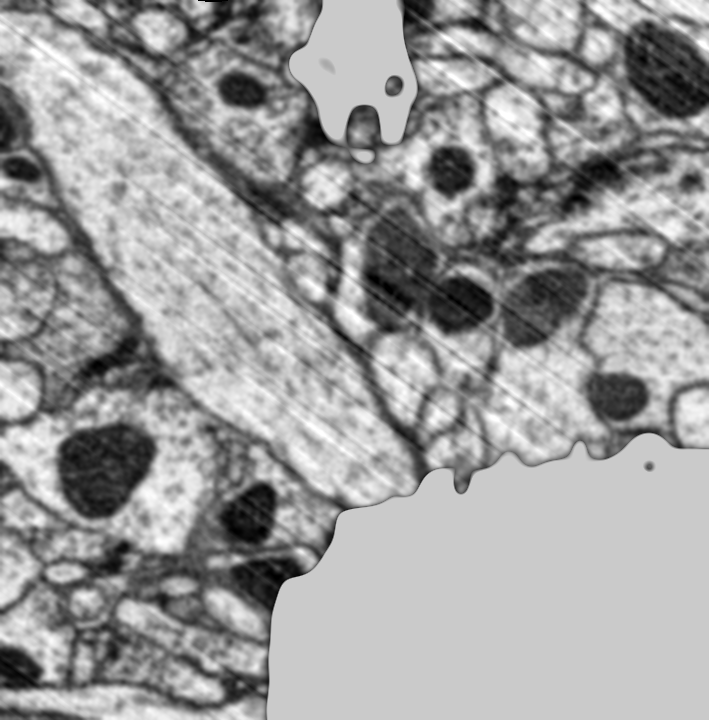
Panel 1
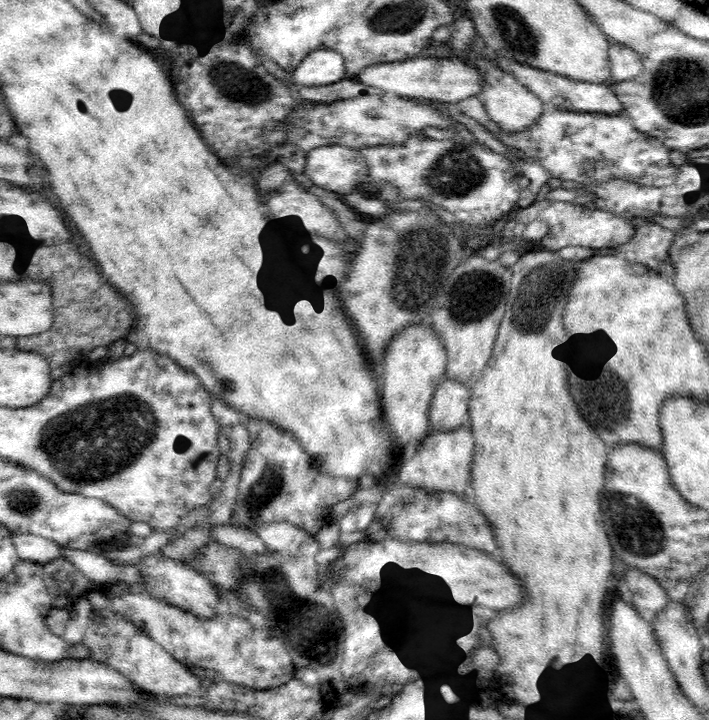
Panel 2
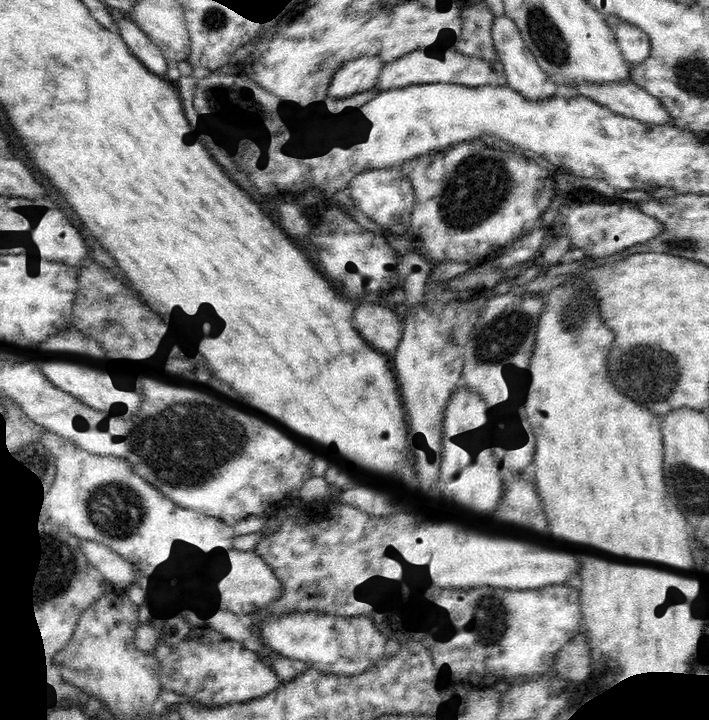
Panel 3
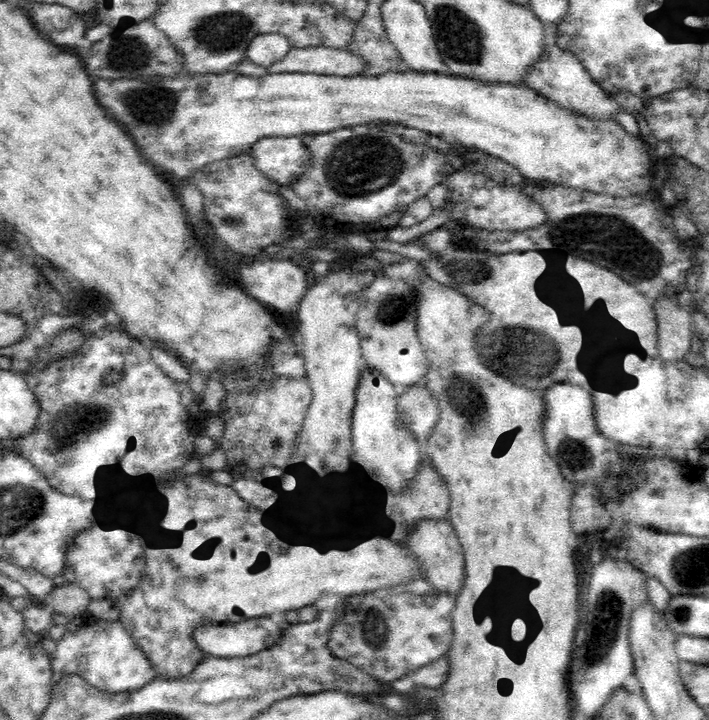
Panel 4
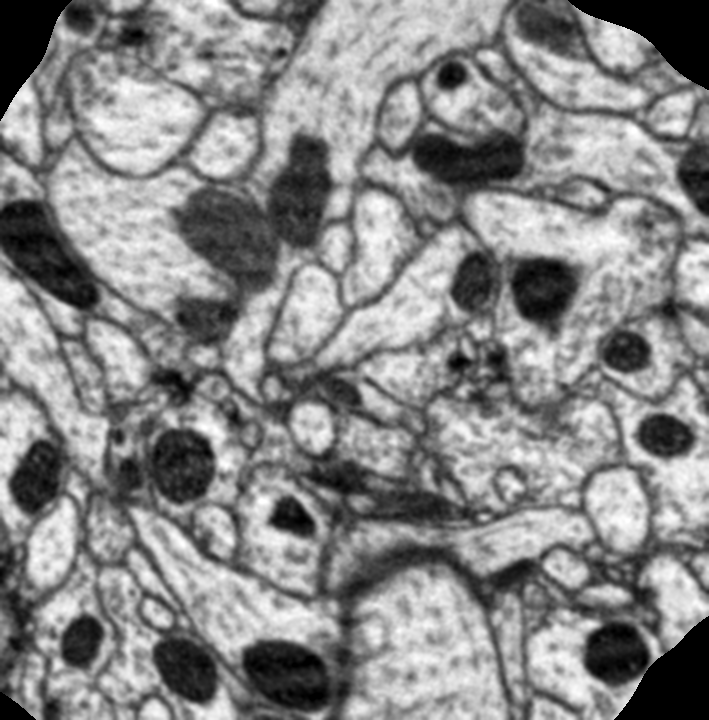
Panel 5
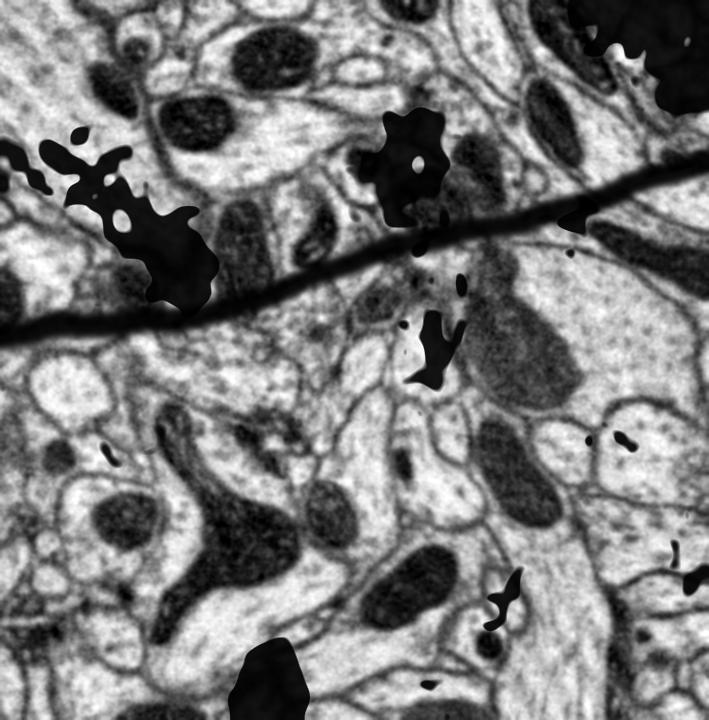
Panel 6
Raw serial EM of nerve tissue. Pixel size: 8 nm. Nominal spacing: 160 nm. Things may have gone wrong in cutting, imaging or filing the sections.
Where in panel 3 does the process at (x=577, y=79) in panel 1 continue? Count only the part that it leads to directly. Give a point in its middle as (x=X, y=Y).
(x=630, y=101)

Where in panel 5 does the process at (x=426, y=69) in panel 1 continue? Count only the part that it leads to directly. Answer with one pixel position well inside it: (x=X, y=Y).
(x=140, y=563)

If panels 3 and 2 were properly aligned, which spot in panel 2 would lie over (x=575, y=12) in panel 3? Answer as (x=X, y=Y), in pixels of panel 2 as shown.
(x=563, y=31)

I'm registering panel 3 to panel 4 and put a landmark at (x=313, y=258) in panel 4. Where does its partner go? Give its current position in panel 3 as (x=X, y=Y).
(x=421, y=307)

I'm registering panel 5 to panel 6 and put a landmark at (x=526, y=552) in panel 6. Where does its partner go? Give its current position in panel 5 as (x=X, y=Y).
(x=349, y=108)

